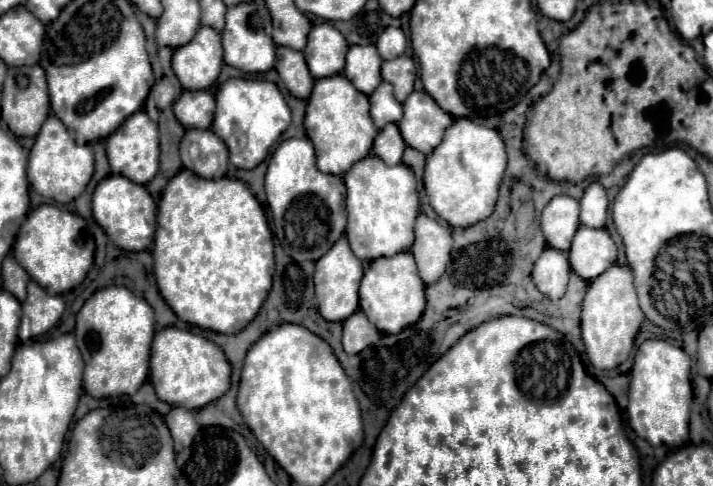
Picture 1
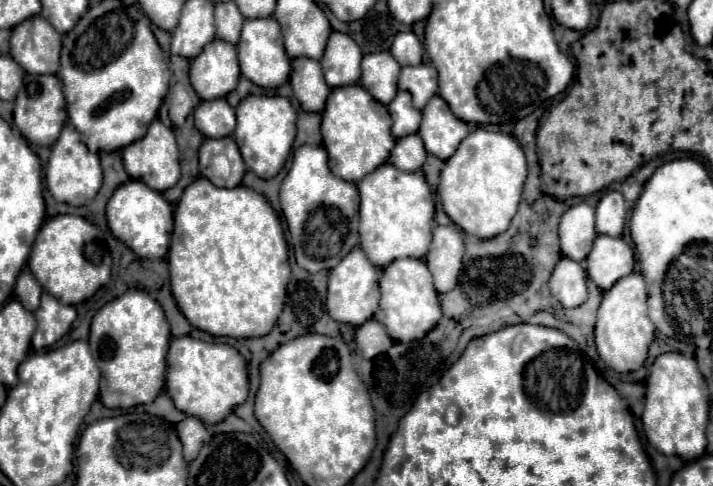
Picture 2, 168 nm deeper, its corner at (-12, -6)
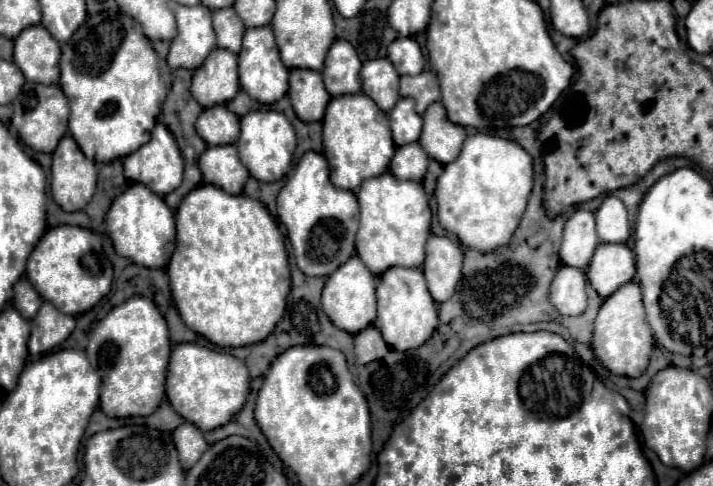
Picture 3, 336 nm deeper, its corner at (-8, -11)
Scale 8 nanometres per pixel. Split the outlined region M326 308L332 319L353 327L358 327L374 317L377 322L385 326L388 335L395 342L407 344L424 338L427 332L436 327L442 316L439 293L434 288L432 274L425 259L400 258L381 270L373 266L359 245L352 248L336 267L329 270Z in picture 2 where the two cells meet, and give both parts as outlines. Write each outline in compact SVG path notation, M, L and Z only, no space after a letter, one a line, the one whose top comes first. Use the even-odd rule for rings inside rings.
M357 245L352 248L336 267L329 270L326 300L329 316L337 322L347 323L353 327L358 327L372 319L379 307L381 297L379 289L381 271L377 266L373 266L362 247Z
M400 258L381 271L381 297L374 318L385 326L388 335L397 343L411 343L426 336L440 321L439 293L433 285L432 274L425 259Z

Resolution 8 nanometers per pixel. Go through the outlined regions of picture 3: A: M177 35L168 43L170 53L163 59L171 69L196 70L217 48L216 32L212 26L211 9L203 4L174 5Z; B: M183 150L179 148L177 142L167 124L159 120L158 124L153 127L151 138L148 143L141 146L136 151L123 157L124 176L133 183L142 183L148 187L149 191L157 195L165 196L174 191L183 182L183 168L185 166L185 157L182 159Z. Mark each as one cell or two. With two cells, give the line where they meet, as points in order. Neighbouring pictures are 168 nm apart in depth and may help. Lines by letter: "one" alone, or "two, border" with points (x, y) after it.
A: one
B: one

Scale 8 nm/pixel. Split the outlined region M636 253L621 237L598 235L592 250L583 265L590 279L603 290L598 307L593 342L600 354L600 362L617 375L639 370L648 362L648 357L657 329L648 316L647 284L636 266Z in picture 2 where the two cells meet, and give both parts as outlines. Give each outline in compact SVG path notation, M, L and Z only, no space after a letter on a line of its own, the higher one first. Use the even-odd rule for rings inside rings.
M598 235L583 265L590 279L603 291L636 270L636 253L621 237Z
M637 270L620 278L611 290L603 291L603 297L598 307L596 327L593 342L600 354L600 362L609 370L612 368L617 375L639 370L648 362L648 357L657 329L648 316L647 284Z

